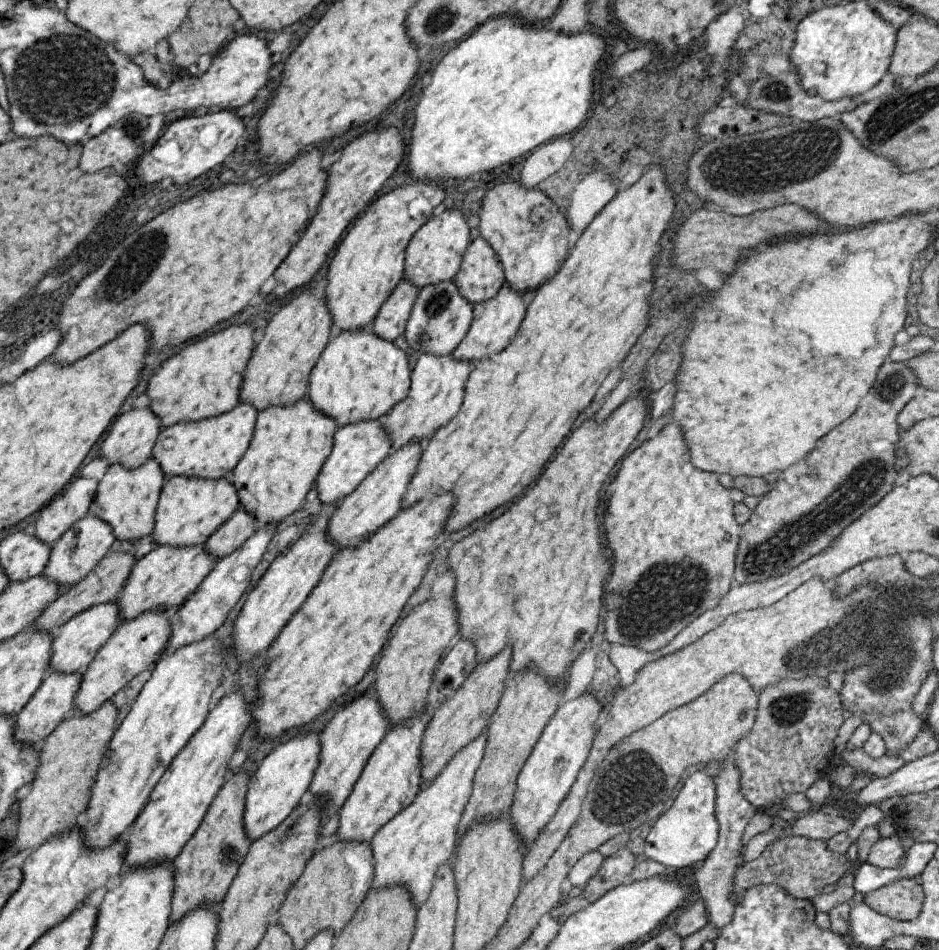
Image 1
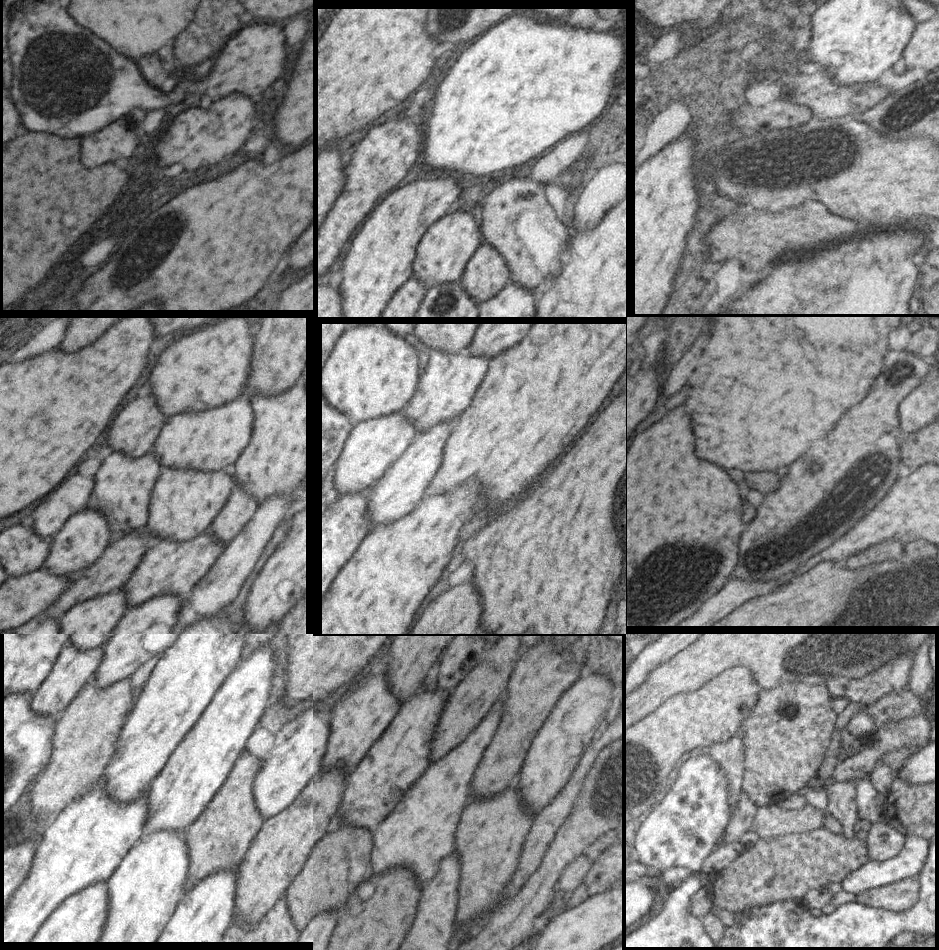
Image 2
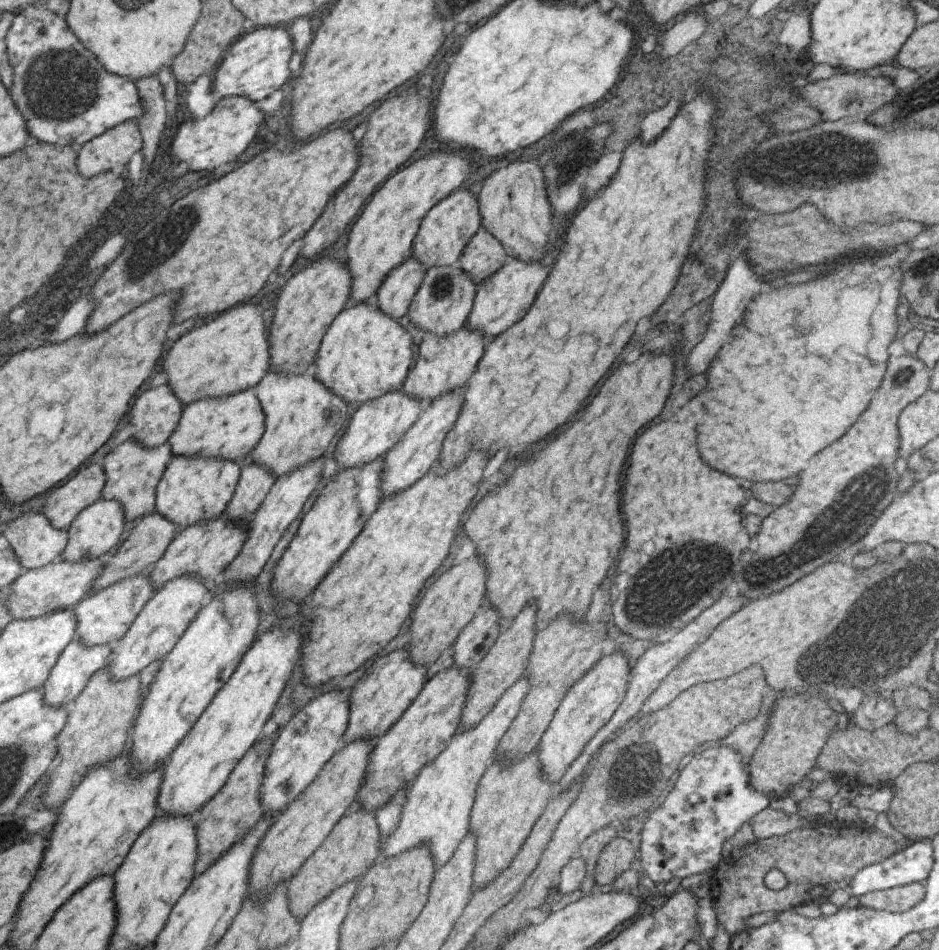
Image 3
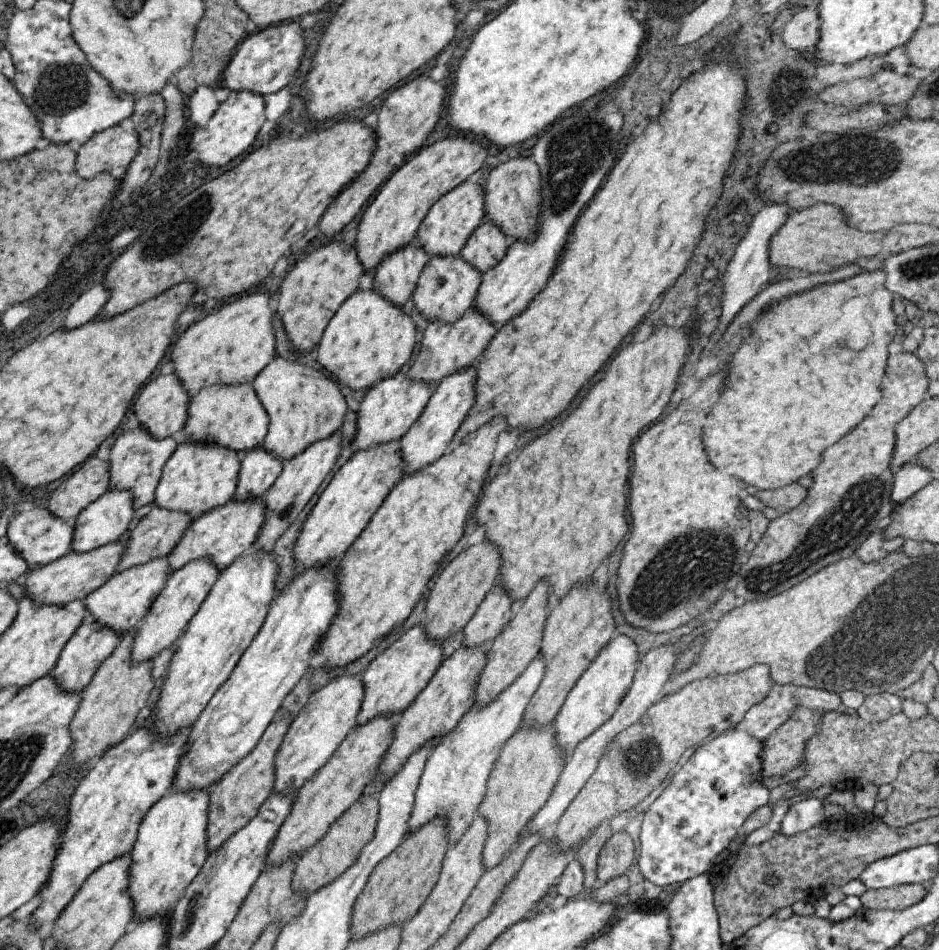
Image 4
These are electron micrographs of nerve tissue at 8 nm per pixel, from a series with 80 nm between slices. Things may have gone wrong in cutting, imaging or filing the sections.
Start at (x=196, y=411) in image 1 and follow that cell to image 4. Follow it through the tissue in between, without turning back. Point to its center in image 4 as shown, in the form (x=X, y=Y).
(x=234, y=345)

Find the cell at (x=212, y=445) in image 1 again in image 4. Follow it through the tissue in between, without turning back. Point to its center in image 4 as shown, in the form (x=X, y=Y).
(x=230, y=417)

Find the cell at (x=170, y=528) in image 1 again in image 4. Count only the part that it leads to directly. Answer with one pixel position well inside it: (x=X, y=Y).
(x=197, y=478)

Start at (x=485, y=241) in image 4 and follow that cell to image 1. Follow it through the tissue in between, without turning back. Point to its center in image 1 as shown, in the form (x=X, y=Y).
(x=480, y=277)

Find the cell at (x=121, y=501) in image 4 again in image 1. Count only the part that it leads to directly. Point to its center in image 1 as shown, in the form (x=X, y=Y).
(x=89, y=542)

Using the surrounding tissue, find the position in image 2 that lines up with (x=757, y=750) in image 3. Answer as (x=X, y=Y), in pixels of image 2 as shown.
(x=752, y=747)

